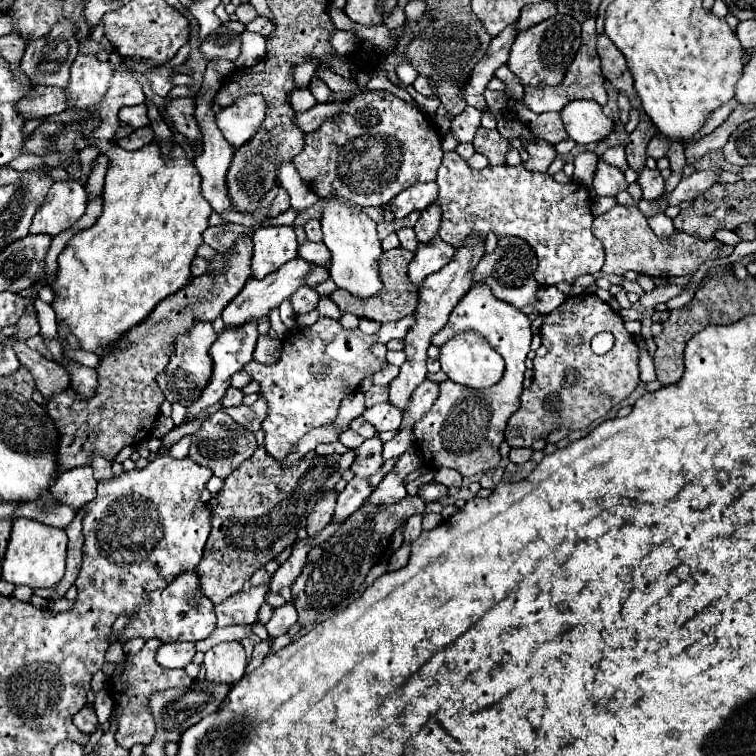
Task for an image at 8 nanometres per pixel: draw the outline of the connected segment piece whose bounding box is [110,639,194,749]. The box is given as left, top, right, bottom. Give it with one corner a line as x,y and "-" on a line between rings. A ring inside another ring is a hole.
150,639
144,643
144,647
134,653
126,655
126,663
116,665
116,671
110,679
112,687
112,697
114,697
114,715
118,719
118,729
116,729
116,741
120,747
130,749
136,743
148,745
156,733
154,717
150,715
148,709
148,699
156,691
166,691
170,687
190,687
194,681
184,673
184,671
174,671
174,669
164,669
156,663
156,651
162,645
162,641

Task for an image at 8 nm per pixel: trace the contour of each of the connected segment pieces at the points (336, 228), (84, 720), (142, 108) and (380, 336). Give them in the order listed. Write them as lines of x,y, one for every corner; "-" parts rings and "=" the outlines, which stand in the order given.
330,195
324,199
322,217
320,217
324,245
332,253
330,277
338,289
346,289
356,297
372,297
380,291
382,279
378,273
378,257
382,253
376,223
356,205
346,205
338,197
=
84,705
76,715
74,715
74,725
82,731
82,733
94,733
98,729
98,719
94,713
92,705
=
140,103
140,105
134,105
134,107
122,107
120,113
118,113
118,119
120,119
122,123
132,125
134,129
138,129
138,127
146,127
146,125
148,125
146,105
=
412,315
404,317
400,321
390,321
390,323
382,325
376,335
366,335
359,328
344,329
338,321
328,319
328,317
320,317
312,327
296,329
292,335
288,335
284,339
282,355
276,363
272,363
272,365
262,365
258,361
246,363
244,371
254,381
260,383
260,397
264,397
264,401
268,405
266,419
262,421
262,427
264,427
264,433
266,433
266,451
274,459
282,461
292,451
294,443
298,443
298,439
302,439
308,431
312,431
316,427
322,427
322,425
330,425
338,415
340,401
356,391
356,387
366,377
366,373
374,373
374,371
384,367
384,363
380,363
372,355
372,351
370,351
372,345
374,343
388,343
392,337
406,335
406,331
410,329
410,323
414,323

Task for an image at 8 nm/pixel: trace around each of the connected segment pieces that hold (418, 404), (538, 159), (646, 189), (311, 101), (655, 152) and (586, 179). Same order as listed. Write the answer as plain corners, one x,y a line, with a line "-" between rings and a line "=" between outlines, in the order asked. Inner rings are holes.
426,381
422,383
412,395
410,395
410,403
404,409
404,419
402,419
402,427
400,429
412,429
416,421
420,421
432,407
434,399
438,397
438,385
434,381
=
536,139
534,143
526,143
524,141
524,147
526,151
530,153
530,159
524,163
524,167
528,171
538,171
538,173
546,173
548,165
556,159
556,151
550,143
542,141
542,139
=
644,167
638,173
636,183
642,189
642,199
650,199
652,201
652,199
658,199
664,193
664,179
662,179
662,175
660,175
658,169
=
296,89
292,93
292,107
294,107
294,111
302,113
302,111
308,111
310,107
314,107
314,105
316,105
316,99
314,99
314,95
308,89
=
656,135
652,141
650,141
650,145
648,145
648,157
654,157
654,159
660,159
660,157
664,157
666,155
666,151
670,149
670,145
672,145
672,139
668,139
666,135
=
586,151
586,153
582,153
582,155
578,155
576,157
576,161
574,161
574,181
578,181
578,183
582,183
582,185
590,185
592,183
592,177
594,177
594,171
596,171
596,163
598,163
598,157
596,157
596,153
590,153
590,151

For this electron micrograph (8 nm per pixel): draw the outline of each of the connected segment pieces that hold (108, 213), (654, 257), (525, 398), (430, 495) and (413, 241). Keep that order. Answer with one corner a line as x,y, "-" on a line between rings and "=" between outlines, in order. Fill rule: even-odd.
98,141
98,149
110,157
110,167
108,167
108,173
106,173
106,183
104,183
104,193
102,193
102,199
104,199
102,215
92,227
88,227
84,231
78,231
68,241
62,255
58,257
58,279
52,285
54,293
56,293
56,301
52,303
52,307
56,311
58,321
66,321
70,325
70,331
80,341
82,349
92,351
96,355
102,353
102,351
108,351
112,347
112,343
116,343
130,327
138,325
154,309
154,305
158,305
162,299
166,299
168,295
176,293
178,289
182,289
184,285
190,283
190,263
196,255
196,249
202,245
202,231
208,227
208,217
212,213
210,203
206,203
206,199
200,193
200,175
198,175
194,163
188,159
186,151
178,143
172,145
168,155
162,155
160,145
154,143
154,141
144,145
142,149
136,149
136,151
126,151
126,149
122,149
122,147
118,147
116,143
110,143
110,141
=
614,205
604,215
594,217
592,233
598,241
602,241
606,251
606,261
602,271
606,275
624,275
626,271
636,271
640,275
650,277
676,277
676,275
692,275
706,261
720,259
722,243
718,239
700,239
686,235
682,231
674,231
672,239
660,239
648,227
646,217
636,207
=
594,293
568,297
560,307
544,315
540,337
548,353
534,357
532,385
522,391
520,409
508,419
504,435
510,447
530,447
558,429
586,429
624,401
640,383
638,347
632,335
624,329
620,315
-
600,331
610,331
616,337
614,347
606,355
594,355
590,351
590,339
-
574,335
582,335
584,343
578,351
568,351
568,339
=
426,483
418,489
418,495
422,497
422,501
430,503
430,501
438,501
444,499
448,495
448,489
442,483
=
404,227
404,229
398,229
396,235
398,235
400,245
402,245
404,249
408,249
408,251
416,251
416,247
418,247
418,239
416,239
416,235
414,235
414,229

